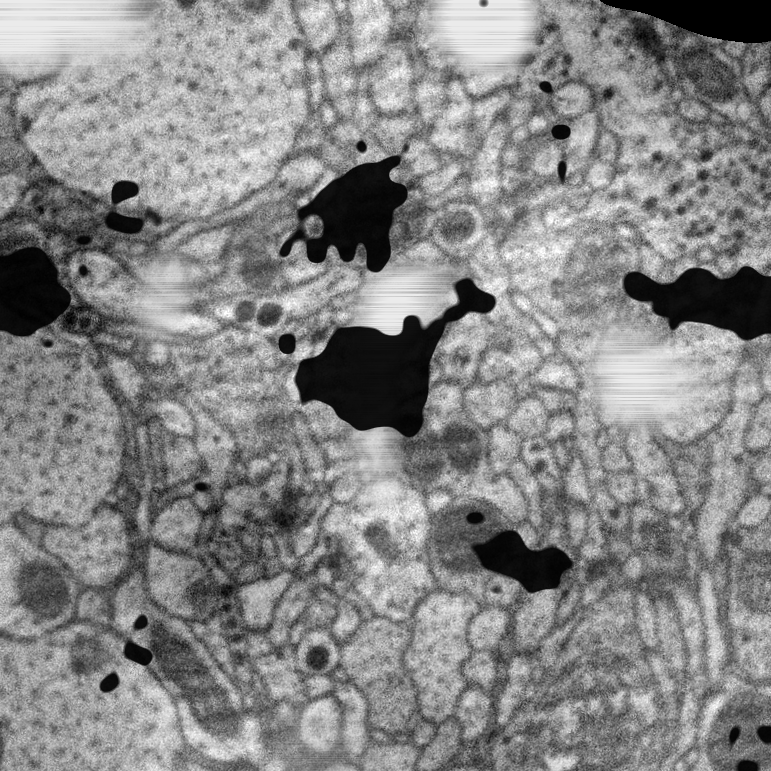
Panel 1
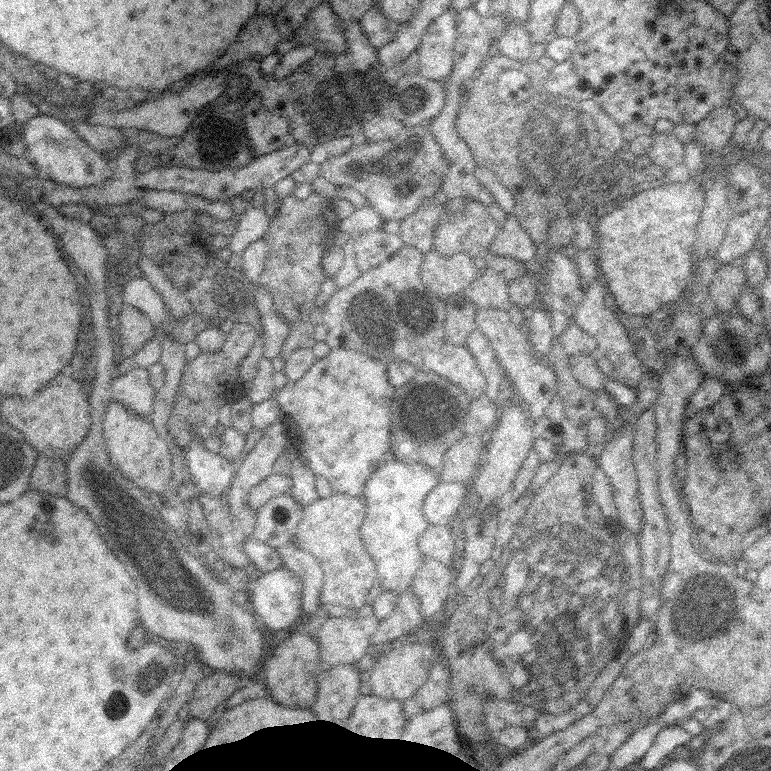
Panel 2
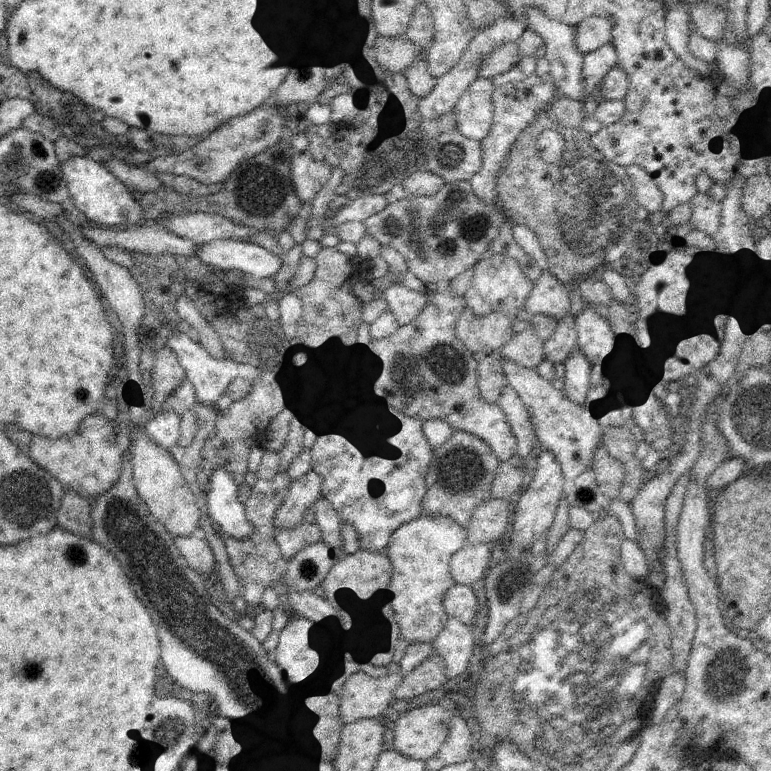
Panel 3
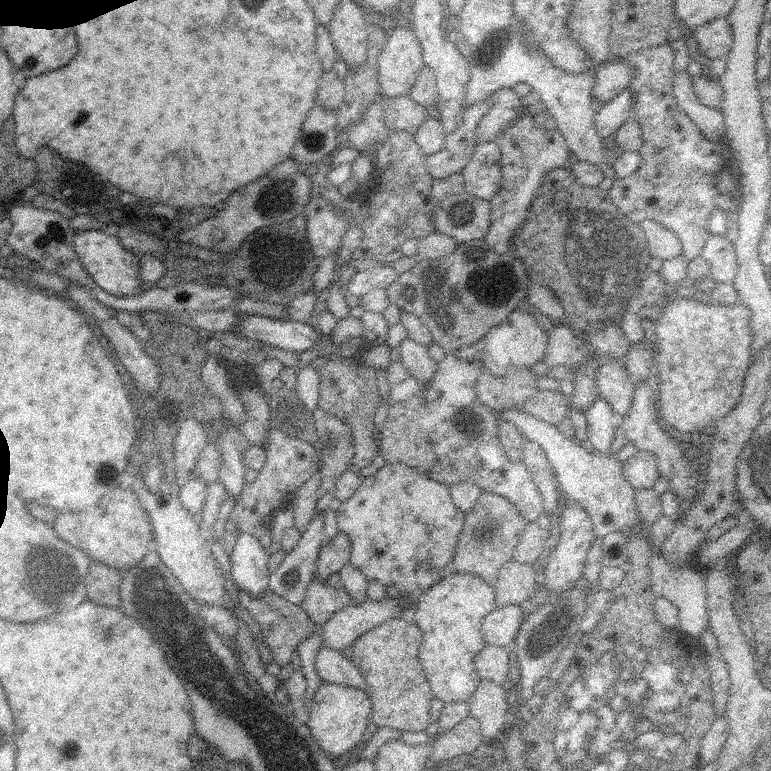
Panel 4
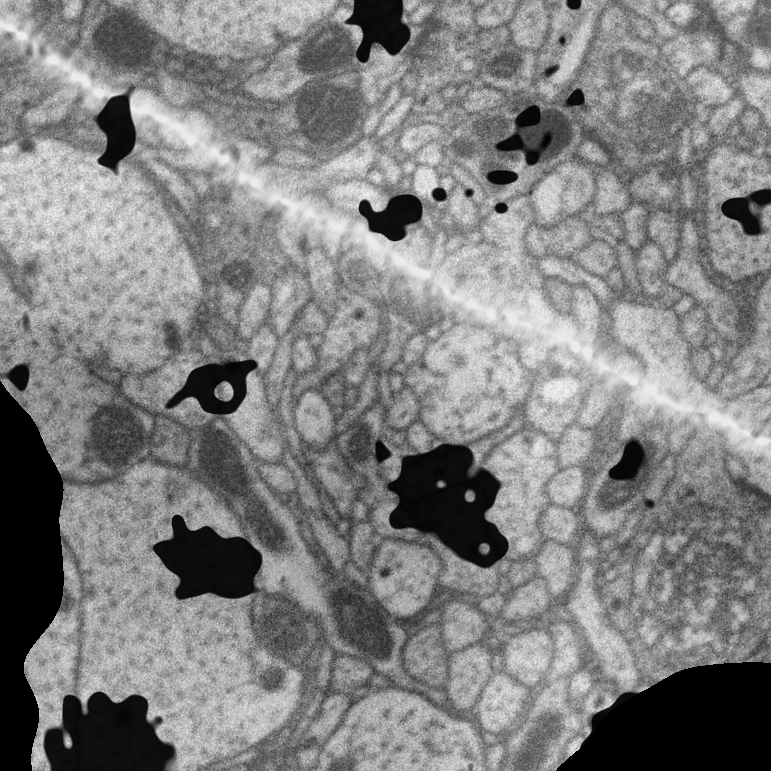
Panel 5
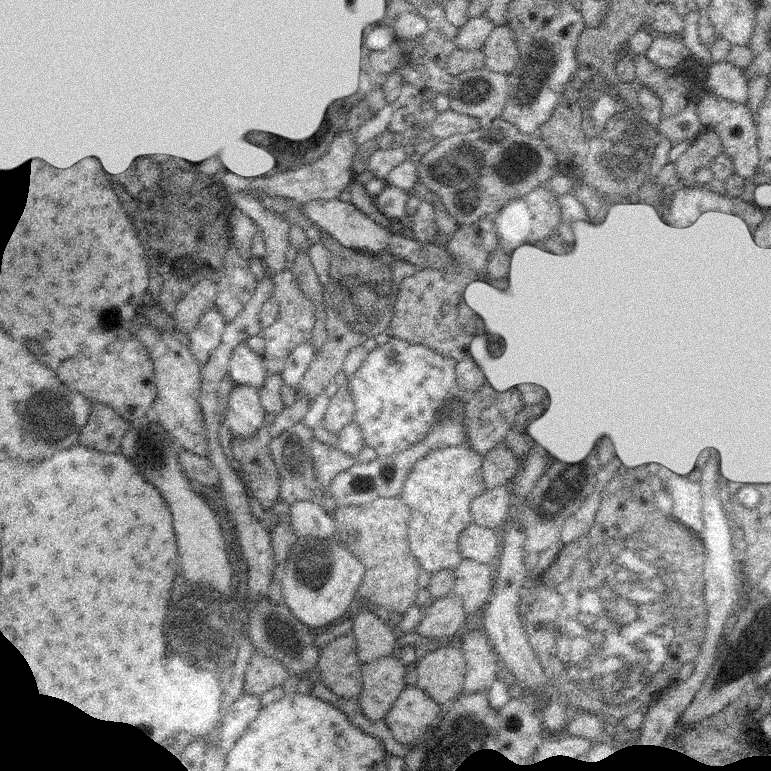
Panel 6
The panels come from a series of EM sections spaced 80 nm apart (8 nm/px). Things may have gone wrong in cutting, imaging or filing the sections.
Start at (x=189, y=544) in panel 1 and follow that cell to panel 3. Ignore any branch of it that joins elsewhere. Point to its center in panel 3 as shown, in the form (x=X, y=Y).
(x=165, y=428)

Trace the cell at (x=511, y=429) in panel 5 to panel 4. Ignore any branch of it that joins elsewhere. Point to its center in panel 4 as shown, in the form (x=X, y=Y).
(x=341, y=631)

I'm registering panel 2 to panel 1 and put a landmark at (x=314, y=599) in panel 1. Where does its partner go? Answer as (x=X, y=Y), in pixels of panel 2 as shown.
(x=274, y=475)

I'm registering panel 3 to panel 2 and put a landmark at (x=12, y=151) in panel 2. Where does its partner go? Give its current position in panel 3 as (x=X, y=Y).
(x=53, y=197)

